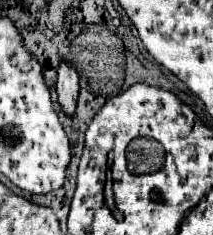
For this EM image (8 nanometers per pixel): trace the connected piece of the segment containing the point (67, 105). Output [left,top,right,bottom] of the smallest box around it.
[57,64,79,118]

